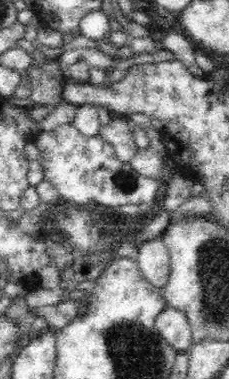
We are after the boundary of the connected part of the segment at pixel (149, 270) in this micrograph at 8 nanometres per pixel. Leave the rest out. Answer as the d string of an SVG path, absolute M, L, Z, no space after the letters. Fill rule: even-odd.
M159 239L140 243L136 261L145 278L153 286L163 289L169 284L169 276L171 276L170 252Z

